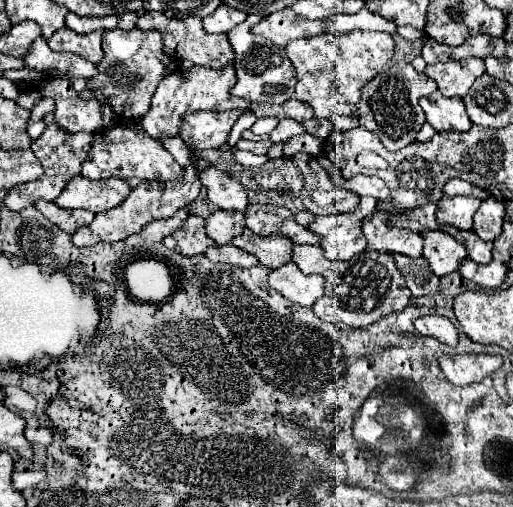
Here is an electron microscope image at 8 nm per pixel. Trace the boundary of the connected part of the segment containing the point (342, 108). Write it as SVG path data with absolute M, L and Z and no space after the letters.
M353 30L341 36L319 34L301 38L285 46L289 60L297 70L295 98L309 104L315 118L331 118L335 114L353 114L361 88L393 58L395 42L387 32L361 32Z

